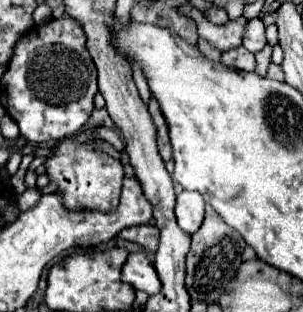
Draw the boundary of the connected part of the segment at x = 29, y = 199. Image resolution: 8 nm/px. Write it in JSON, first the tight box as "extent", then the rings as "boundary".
{"extent":[18,187,42,211],"boundary":[[[38,187],[26,189],[26,191],[18,197],[18,207],[20,207],[20,211],[26,211],[26,209],[34,207],[34,203],[38,203],[40,197],[42,197],[42,193],[38,191]]]}

